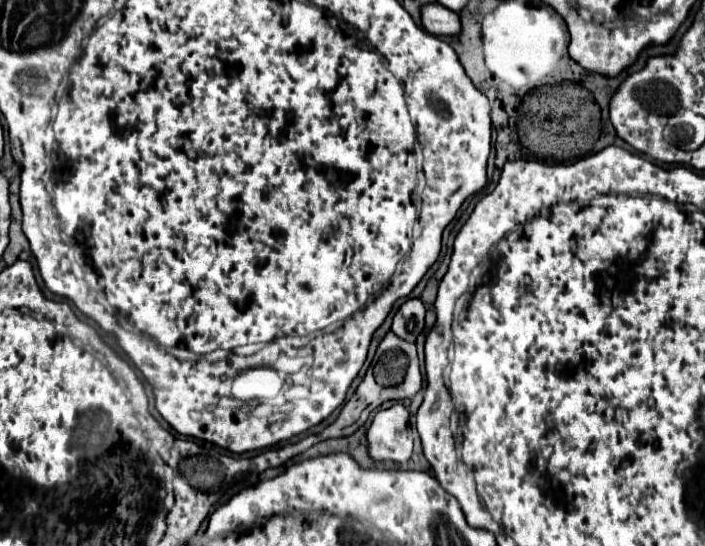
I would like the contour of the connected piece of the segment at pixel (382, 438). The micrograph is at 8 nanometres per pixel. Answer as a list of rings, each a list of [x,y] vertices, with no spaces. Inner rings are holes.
[[[393,405],[375,415],[367,431],[367,453],[373,461],[407,463],[413,451],[413,435],[409,429],[409,411]]]

